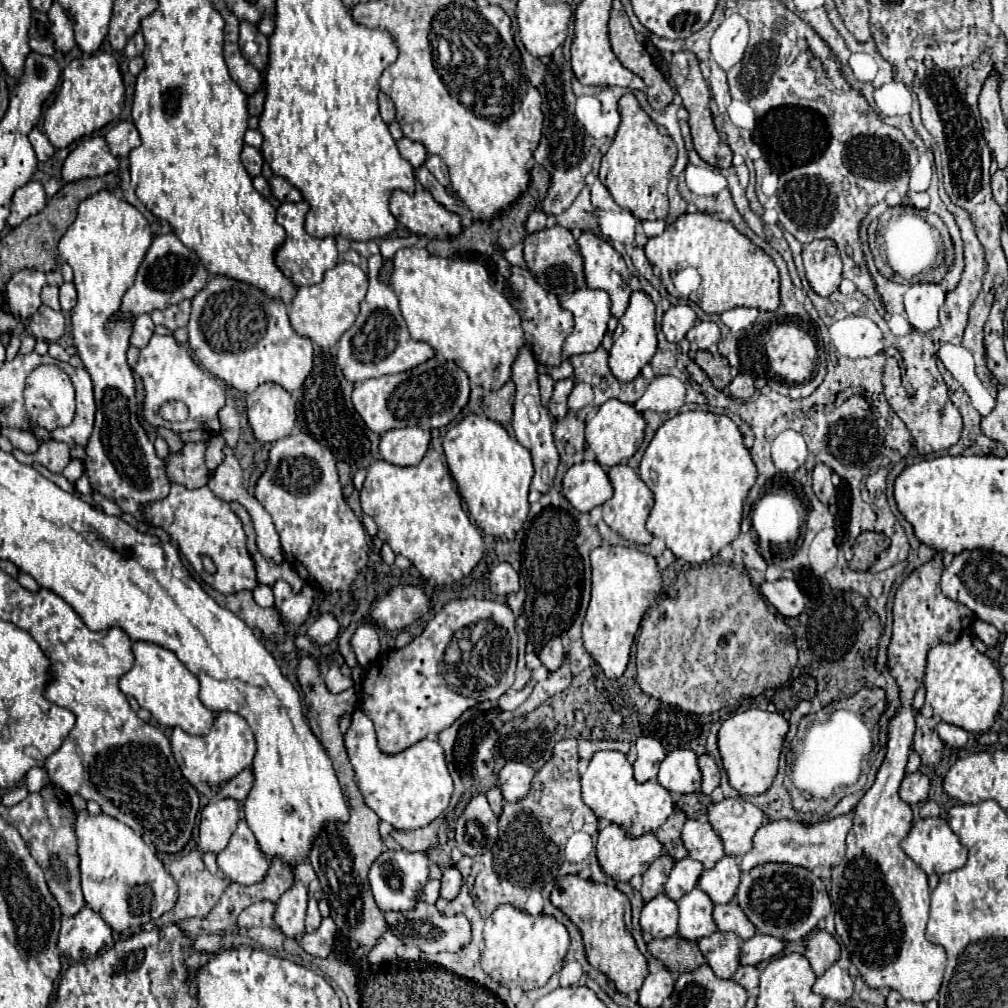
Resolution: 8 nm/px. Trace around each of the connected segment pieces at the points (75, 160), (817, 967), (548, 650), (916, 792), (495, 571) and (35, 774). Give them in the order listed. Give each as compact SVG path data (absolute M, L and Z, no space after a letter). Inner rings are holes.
M94 136L80 142L66 158L62 166L64 182L74 182L80 178L94 178L108 172L116 172L120 158L108 150L104 136Z
M820 930L808 938L804 956L808 958L816 976L820 976L824 974L824 970L828 970L828 966L832 966L840 958L840 944L826 930Z
M552 636L546 646L542 648L540 652L540 660L544 662L544 666L554 672L560 668L560 664L564 661L564 647L562 644L562 638L560 636Z
M914 772L914 774L904 776L902 786L900 786L900 798L908 802L910 806L916 806L916 804L926 802L928 790L930 790L928 776L922 772Z
M500 562L490 570L490 590L496 596L508 596L512 592L520 590L520 578L516 574L516 570L508 564L508 562Z
M32 768L28 774L26 774L26 780L24 780L28 792L36 792L36 790L42 790L44 786L50 784L48 780L48 774L42 770L42 768Z

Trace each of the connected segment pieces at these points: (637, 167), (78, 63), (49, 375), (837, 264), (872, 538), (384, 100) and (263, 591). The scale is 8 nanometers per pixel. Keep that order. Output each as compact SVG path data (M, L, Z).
M632 92L620 98L618 110L622 114L620 128L608 152L602 156L600 182L610 190L614 202L632 212L638 220L658 220L668 216L668 182L670 170L676 162L676 144L662 134L650 116L642 110Z
M98 52L88 58L72 60L62 72L62 88L44 114L44 132L52 146L66 148L82 136L104 128L110 122L116 122L122 112L124 102L124 82L118 68L118 62L108 52Z
M44 364L36 366L32 374L26 378L26 388L24 388L24 402L26 402L26 412L30 414L30 420L46 430L54 430L60 426L68 426L74 418L74 386L68 374L56 366L56 364Z
M822 238L804 246L806 278L816 294L830 296L838 290L842 280L842 258L836 244L830 238Z
M862 532L854 544L854 558L850 560L850 568L868 570L882 552L882 538L886 536L878 532Z
M380 92L378 94L378 102L380 102L380 116L382 116L382 120L386 124L390 124L394 120L394 104L392 104L392 100L384 92Z
M258 584L253 590L253 597L256 603L262 607L272 607L274 606L274 595L272 588L270 586Z

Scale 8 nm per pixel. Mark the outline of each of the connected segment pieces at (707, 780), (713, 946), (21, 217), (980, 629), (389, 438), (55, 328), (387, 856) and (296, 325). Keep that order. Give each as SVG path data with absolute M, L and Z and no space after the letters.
M704 752L698 758L698 764L700 764L700 770L702 770L702 792L710 794L720 784L720 768L708 752Z
M716 930L714 934L700 938L698 946L716 976L732 978L740 966L740 938L736 938L736 934Z
M30 180L28 184L20 186L14 196L12 196L12 212L8 216L8 224L10 226L18 226L22 224L26 218L38 214L40 210L44 210L46 206L46 192L42 182Z
M976 620L974 622L974 632L976 632L976 636L986 644L986 646L996 646L998 644L998 638L1000 638L1000 632L992 626L992 624L988 624L988 622L982 622L982 620Z
M396 428L388 430L380 440L380 454L386 462L396 466L416 466L432 442L430 430L424 428Z
M42 304L36 314L30 316L30 328L38 340L56 342L64 334L64 314Z
M386 850L382 852L370 868L368 874L372 894L382 912L388 910L412 910L420 902L420 892L426 886L428 878L428 856L422 852L406 852L406 850Z
M340 262L324 274L324 280L320 284L298 288L298 294L290 306L290 324L298 334L308 336L318 346L334 348L342 334L354 324L360 312L360 302L366 296L366 290L368 276L356 264Z

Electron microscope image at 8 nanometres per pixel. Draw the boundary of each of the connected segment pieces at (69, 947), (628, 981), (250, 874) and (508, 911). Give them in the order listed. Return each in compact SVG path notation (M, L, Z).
M84 906L76 916L70 918L62 918L62 928L60 928L60 936L58 936L58 950L66 956L70 956L72 960L86 960L86 958L94 958L102 948L108 948L112 944L112 928L90 908Z
M576 874L558 878L556 886L552 888L550 900L554 906L558 906L582 932L586 956L588 962L602 970L608 980L616 982L616 990L624 996L640 990L646 974L648 974L648 962L644 954L638 950L634 938L632 938L632 914L630 914L630 900L622 890L608 884L598 884L592 880L584 880Z
M246 820L238 822L236 832L232 834L228 846L218 854L220 870L238 884L256 884L266 876L268 858L256 844L252 830Z
M510 904L498 906L486 918L484 940L486 940L486 950L482 952L484 972L508 988L520 986L522 990L544 986L548 978L554 972L558 972L560 962L564 960L570 946L570 934L566 926L558 922L554 916L548 914L530 916L528 912L518 910Z

